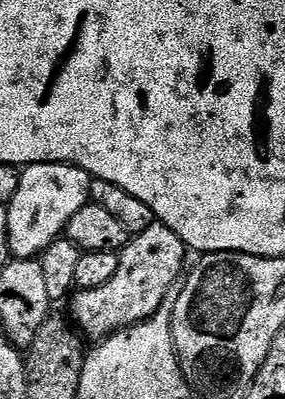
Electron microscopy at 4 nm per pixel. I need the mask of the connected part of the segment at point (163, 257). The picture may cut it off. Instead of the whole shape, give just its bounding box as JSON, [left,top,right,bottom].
[69,221,188,341]

